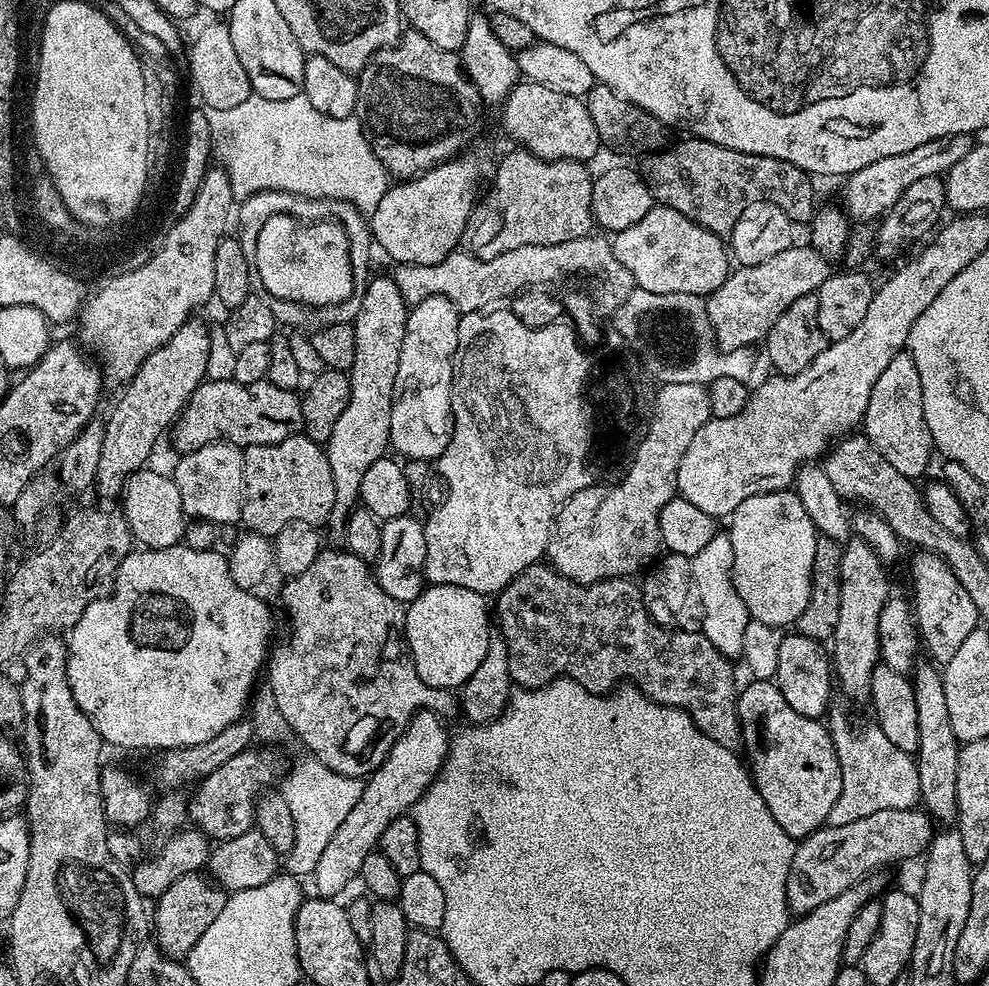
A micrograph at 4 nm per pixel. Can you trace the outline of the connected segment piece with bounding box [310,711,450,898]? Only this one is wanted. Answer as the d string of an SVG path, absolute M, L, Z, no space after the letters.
M418 712L408 723L408 728L394 742L390 754L375 772L364 780L364 789L354 802L354 810L342 818L342 826L334 830L334 838L326 842L326 850L318 856L310 877L321 897L336 898L353 879L359 877L363 859L379 845L380 835L394 818L405 815L424 796L425 790L436 781L440 767L448 756L450 732L444 729L445 721L434 712Z

